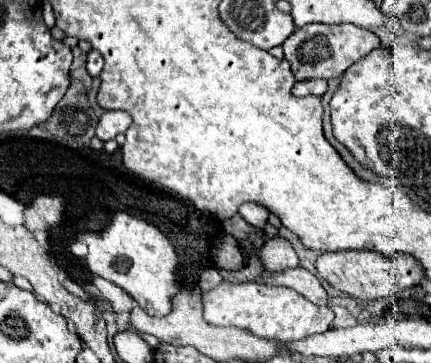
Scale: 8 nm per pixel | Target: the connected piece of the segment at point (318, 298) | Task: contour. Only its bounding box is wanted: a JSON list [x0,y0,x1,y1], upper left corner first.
[264,268,328,306]

